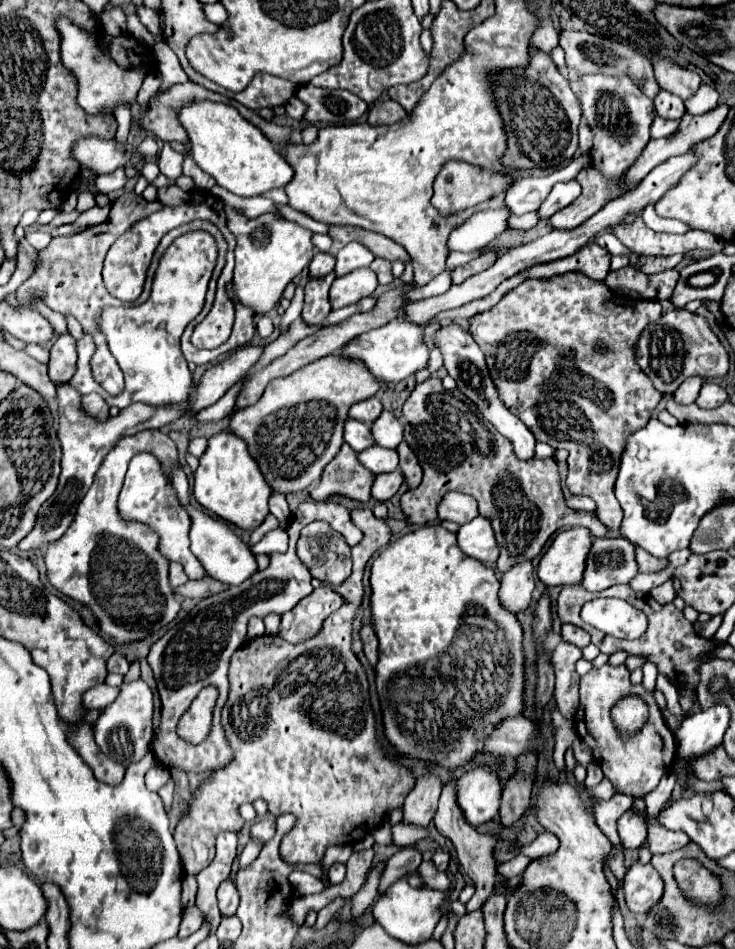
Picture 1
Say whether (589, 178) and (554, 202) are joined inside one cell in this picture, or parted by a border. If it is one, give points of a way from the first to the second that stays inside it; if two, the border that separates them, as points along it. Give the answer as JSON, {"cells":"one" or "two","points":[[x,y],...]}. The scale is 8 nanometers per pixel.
{"cells":"two","points":[[549,219],[556,212],[567,208],[578,199],[582,187],[577,179]]}

